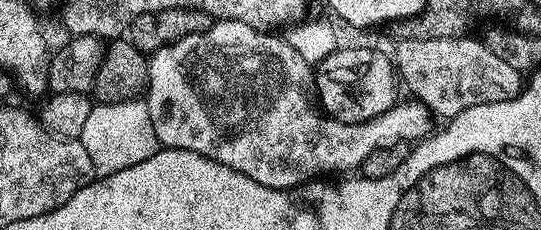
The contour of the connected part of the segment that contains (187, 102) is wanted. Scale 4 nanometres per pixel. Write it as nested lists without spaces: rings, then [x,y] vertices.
[[[226,19],[214,22],[213,26],[207,28],[203,33],[195,33],[191,37],[183,37],[171,45],[161,47],[148,56],[149,60],[149,86],[147,88],[147,102],[151,113],[151,125],[155,125],[155,137],[162,148],[174,147],[175,149],[187,149],[191,153],[199,153],[208,159],[219,161],[219,165],[227,165],[243,177],[251,177],[251,181],[259,181],[259,185],[267,185],[271,189],[285,191],[288,187],[300,187],[302,183],[316,180],[318,177],[329,177],[332,171],[345,171],[341,173],[353,173],[361,166],[361,162],[375,149],[387,149],[391,145],[408,143],[416,145],[423,139],[428,139],[435,130],[435,116],[429,110],[426,103],[419,103],[416,99],[409,97],[404,101],[394,103],[387,113],[379,113],[371,121],[362,123],[344,123],[326,115],[324,110],[318,106],[317,85],[315,82],[314,68],[290,45],[288,38],[277,33],[266,33],[251,29],[251,25],[243,25],[243,21],[227,21]]]

